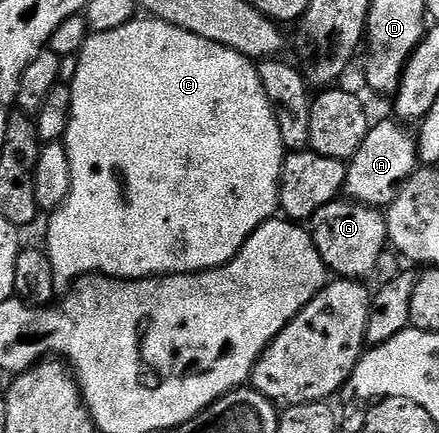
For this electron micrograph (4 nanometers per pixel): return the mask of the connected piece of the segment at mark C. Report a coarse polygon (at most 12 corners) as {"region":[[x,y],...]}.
{"region":[[76,56],[58,280],[214,271],[279,211],[254,60]]}

